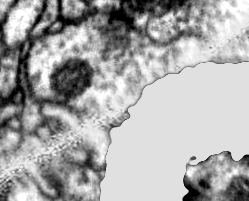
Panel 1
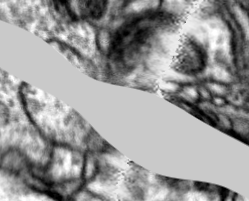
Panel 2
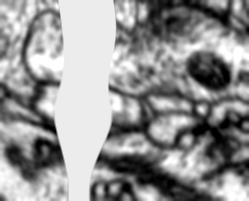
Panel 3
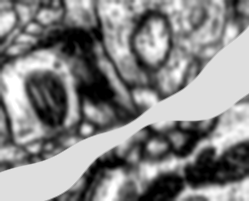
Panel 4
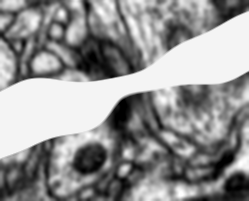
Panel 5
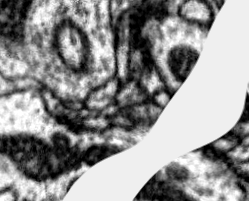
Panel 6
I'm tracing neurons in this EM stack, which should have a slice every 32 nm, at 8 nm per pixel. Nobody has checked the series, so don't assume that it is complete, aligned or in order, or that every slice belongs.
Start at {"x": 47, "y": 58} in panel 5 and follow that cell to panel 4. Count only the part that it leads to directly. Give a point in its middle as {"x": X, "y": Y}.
{"x": 16, "y": 50}

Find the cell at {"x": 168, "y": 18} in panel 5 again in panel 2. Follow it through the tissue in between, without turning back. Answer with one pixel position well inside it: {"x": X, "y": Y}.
{"x": 18, "y": 16}

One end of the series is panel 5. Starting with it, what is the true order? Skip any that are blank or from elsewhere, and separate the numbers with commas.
5, 6, 4, 2, 3, 1

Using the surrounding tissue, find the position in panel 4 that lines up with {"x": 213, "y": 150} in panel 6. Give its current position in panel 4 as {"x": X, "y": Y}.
{"x": 95, "y": 169}

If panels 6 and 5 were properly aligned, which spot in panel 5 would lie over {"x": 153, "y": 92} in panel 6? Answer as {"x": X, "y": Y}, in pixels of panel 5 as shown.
{"x": 130, "y": 160}

